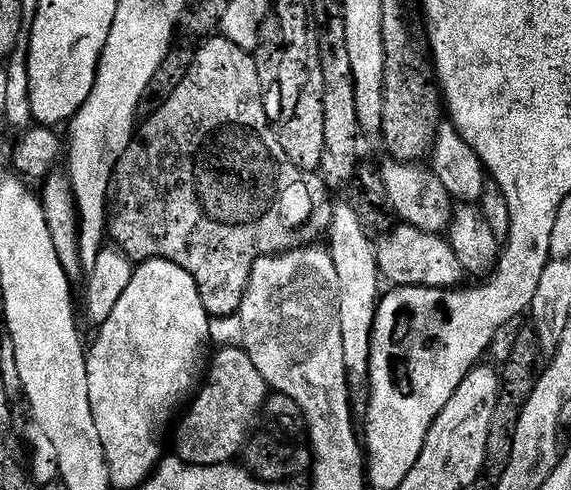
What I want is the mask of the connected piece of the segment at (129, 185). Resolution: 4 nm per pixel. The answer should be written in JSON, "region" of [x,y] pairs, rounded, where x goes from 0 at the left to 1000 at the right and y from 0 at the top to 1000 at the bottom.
{"region":[[[375,73],[354,84],[350,94],[352,104],[347,100],[340,108],[338,137],[331,141],[327,155],[320,155],[320,171],[313,171],[313,180],[299,188],[299,204],[284,208],[277,224],[259,235],[256,249],[261,251],[256,253],[254,265],[238,267],[233,292],[208,327],[194,373],[194,435],[187,455],[187,478],[196,500],[231,527],[235,537],[261,535],[266,527],[289,527],[299,539],[313,539],[313,547],[326,551],[342,571],[345,594],[356,612],[356,629],[364,637],[368,651],[380,653],[401,649],[406,641],[410,647],[420,635],[422,614],[436,578],[436,559],[450,533],[475,518],[501,518],[506,510],[524,510],[529,502],[545,502],[567,488],[576,476],[585,414],[576,412],[580,390],[560,359],[536,359],[506,329],[494,327],[487,308],[475,296],[473,276],[466,271],[464,214],[457,202],[448,116],[392,73]]]}

